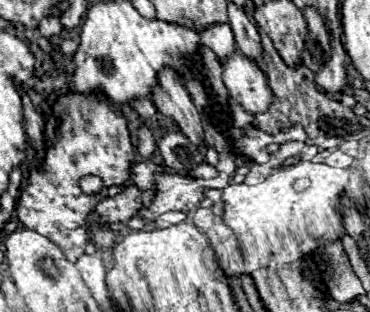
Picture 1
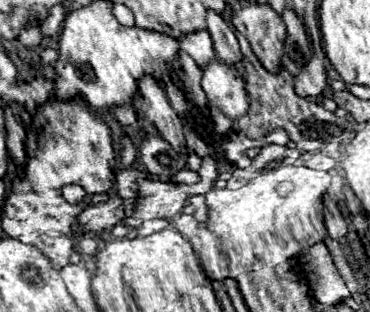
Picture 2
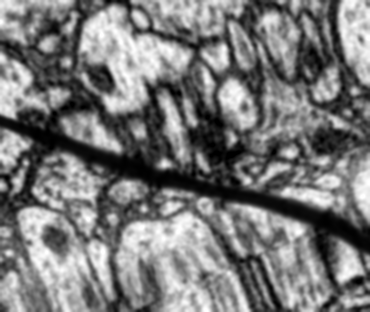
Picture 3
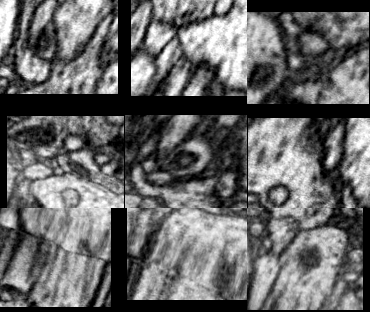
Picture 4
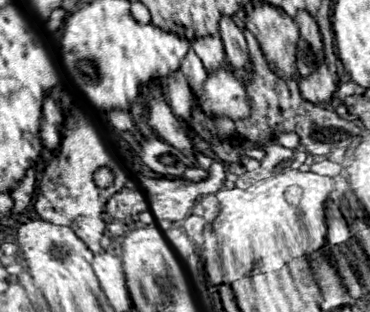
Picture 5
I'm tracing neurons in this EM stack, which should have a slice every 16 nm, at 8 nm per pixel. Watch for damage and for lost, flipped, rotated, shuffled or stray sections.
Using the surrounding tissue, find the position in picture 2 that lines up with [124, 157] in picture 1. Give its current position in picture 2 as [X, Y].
[106, 165]

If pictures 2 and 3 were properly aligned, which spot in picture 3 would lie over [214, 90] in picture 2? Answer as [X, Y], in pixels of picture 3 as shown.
[229, 103]

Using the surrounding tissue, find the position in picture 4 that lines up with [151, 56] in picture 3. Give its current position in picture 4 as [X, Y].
[214, 38]

